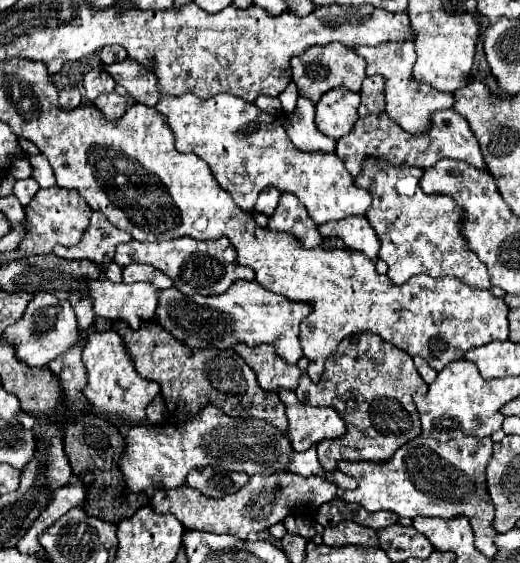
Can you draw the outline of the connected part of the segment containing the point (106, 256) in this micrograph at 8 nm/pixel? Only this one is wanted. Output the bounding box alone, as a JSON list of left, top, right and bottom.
[55,212,131,264]

